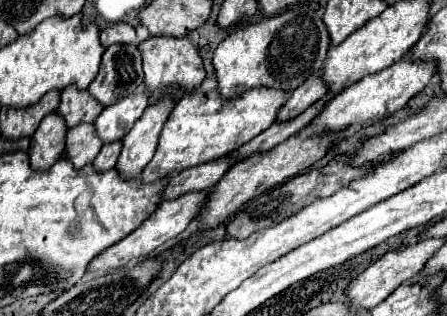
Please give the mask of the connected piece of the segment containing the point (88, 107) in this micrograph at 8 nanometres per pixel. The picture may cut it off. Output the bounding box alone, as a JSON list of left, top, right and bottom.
[57,86,103,128]

